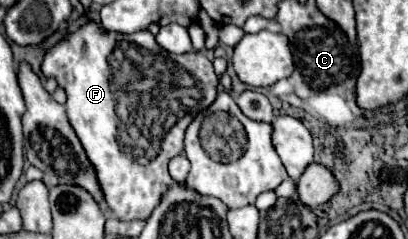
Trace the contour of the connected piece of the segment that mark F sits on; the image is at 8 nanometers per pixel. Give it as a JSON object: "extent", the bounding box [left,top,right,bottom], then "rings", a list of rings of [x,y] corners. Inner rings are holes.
{"extent":[43,21,217,221],"rings":[[[89,21],[45,53],[43,75],[55,77],[67,93],[67,117],[75,129],[87,159],[91,161],[105,205],[119,221],[147,219],[161,195],[173,183],[167,165],[183,151],[183,135],[189,123],[217,97],[217,77],[211,61],[199,53],[171,55],[155,43],[149,31],[133,35],[103,33]],[[117,115],[185,115],[165,135],[145,137],[143,149],[123,151],[117,133]]]}

